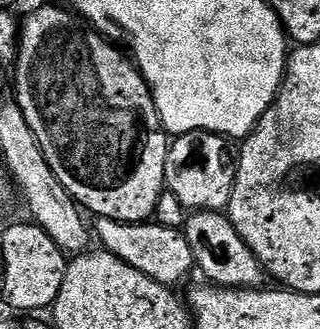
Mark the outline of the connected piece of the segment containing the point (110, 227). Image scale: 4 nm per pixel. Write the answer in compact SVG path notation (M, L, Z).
M98 219L96 239L97 242L98 239L102 242L99 244L105 250L120 257L120 261L132 265L132 269L140 269L140 273L152 277L158 283L182 283L189 277L190 270L193 272L196 267L185 234L177 227L165 227L156 221L121 223L111 219Z

